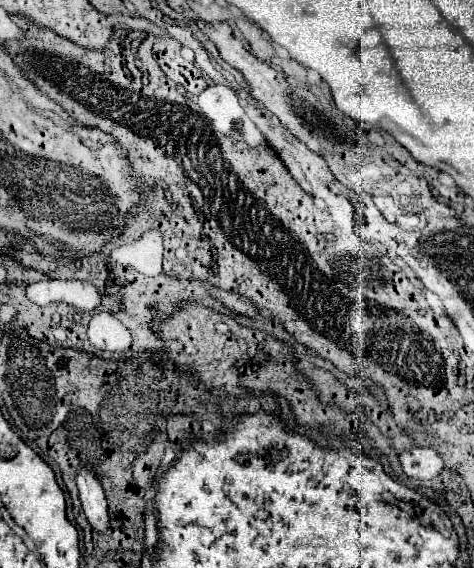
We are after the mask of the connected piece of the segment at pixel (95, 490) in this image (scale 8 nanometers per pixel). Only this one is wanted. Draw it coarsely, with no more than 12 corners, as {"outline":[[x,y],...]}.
{"outline":[[89,469],[77,473],[77,487],[89,525],[111,529],[101,483]]}

